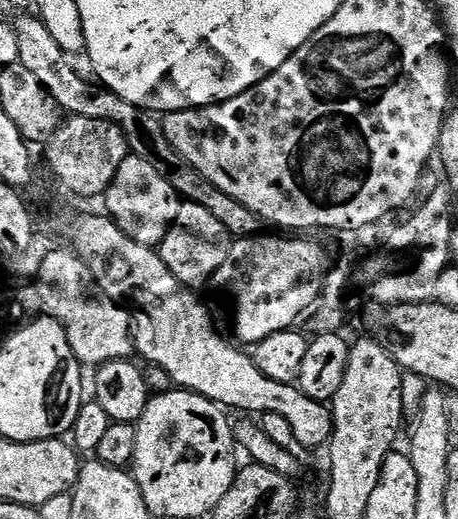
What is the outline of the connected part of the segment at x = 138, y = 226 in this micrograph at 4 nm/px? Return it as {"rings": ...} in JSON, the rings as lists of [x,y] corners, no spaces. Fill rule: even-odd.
{"rings":[[[134,156],[127,157],[117,169],[117,174],[106,190],[106,200],[106,213],[119,225],[121,232],[137,240],[137,244],[152,248],[158,248],[165,240],[165,236],[171,231],[173,220],[177,220],[181,205],[181,197],[173,184],[169,184],[169,180],[165,180],[165,176],[161,176],[161,172],[157,172],[157,168],[149,164],[149,160]]]}

